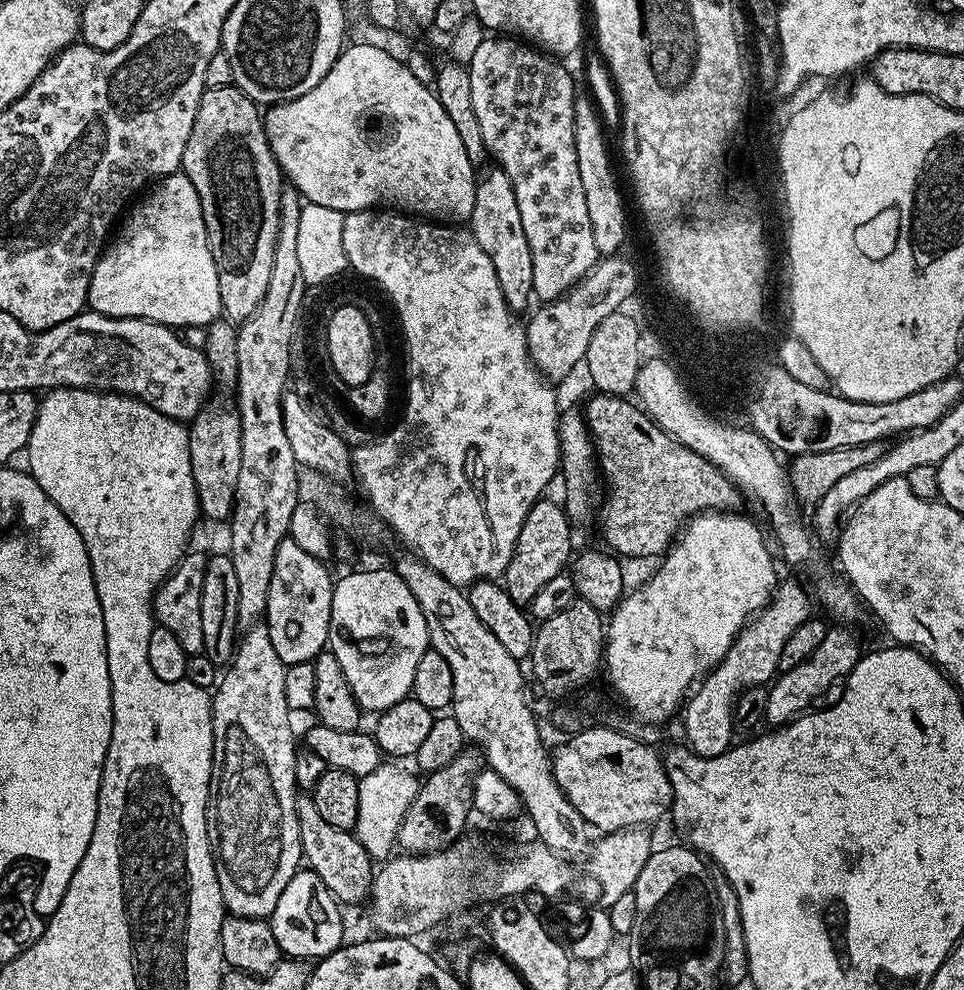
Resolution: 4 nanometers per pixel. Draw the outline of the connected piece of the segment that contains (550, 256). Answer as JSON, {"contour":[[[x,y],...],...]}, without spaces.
{"contour":[[[492,34],[489,38],[481,39],[478,50],[467,61],[466,67],[470,76],[471,101],[474,113],[478,116],[478,125],[481,127],[482,138],[489,153],[495,158],[495,163],[510,178],[514,186],[514,198],[518,198],[518,215],[522,217],[522,230],[526,230],[526,242],[530,246],[530,258],[534,266],[534,286],[532,291],[535,299],[540,302],[551,302],[559,296],[567,296],[598,263],[598,253],[594,246],[594,230],[590,230],[590,210],[586,210],[586,190],[582,190],[582,174],[578,174],[578,150],[574,130],[576,129],[576,84],[572,76],[563,68],[559,59],[545,54],[541,49],[528,42],[521,42],[516,38],[505,38],[500,34]]]}

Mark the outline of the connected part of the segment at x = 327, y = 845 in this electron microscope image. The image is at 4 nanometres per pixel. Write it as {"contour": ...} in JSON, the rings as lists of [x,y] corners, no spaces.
{"contour":[[[297,795],[296,813],[298,834],[304,851],[303,859],[311,872],[318,874],[318,878],[326,882],[326,886],[334,893],[341,905],[356,904],[363,896],[365,899],[372,890],[374,861],[357,836],[347,828],[330,826],[330,822],[326,822],[326,818],[318,814],[316,803],[312,801],[311,795]]]}

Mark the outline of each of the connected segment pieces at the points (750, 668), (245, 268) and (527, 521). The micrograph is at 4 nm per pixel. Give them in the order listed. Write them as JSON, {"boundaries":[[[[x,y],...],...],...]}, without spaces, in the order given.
{"boundaries":[[[[794,580],[781,581],[763,611],[744,625],[730,650],[705,675],[683,707],[685,743],[696,756],[717,757],[728,751],[733,743],[735,724],[732,720],[737,697],[746,688],[761,687],[775,679],[787,639],[811,614],[810,598],[801,584]]],[[[227,86],[221,88],[205,87],[200,105],[198,106],[198,114],[194,118],[194,126],[190,130],[190,138],[186,142],[186,150],[184,151],[184,162],[182,171],[185,176],[190,178],[190,182],[194,182],[194,190],[198,190],[198,198],[202,202],[202,218],[206,222],[206,234],[208,235],[208,245],[214,254],[214,262],[218,270],[218,286],[220,287],[220,306],[223,315],[233,322],[243,322],[251,318],[258,306],[262,302],[262,298],[266,294],[266,286],[270,282],[270,272],[274,270],[274,248],[278,242],[278,222],[280,221],[280,194],[282,191],[282,173],[274,154],[268,145],[266,138],[266,130],[262,119],[261,109],[256,101],[248,97],[247,94],[240,91],[235,86]]],[[[541,498],[532,505],[522,522],[522,530],[516,539],[514,554],[510,558],[510,566],[506,566],[502,583],[515,604],[531,605],[534,594],[550,582],[558,573],[569,567],[574,556],[572,548],[573,521],[568,519],[568,513],[559,503],[549,498]]]]}

